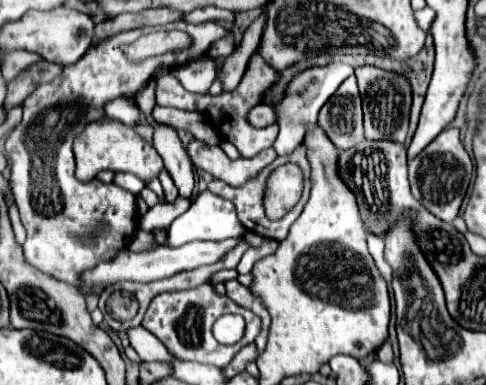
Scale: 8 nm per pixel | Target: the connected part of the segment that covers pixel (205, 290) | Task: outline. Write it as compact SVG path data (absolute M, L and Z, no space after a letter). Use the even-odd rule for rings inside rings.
M200 284L196 288L188 288L188 290L180 290L180 292L158 294L150 302L150 308L146 310L142 326L146 330L150 330L154 336L158 336L162 340L162 344L176 358L180 358L180 360L196 360L196 362L202 362L202 364L214 364L214 366L224 368L238 354L240 348L244 348L246 344L254 342L254 338L258 336L258 332L262 328L262 322L254 312L250 312L250 310L238 306L236 302L228 300L228 296L218 294L212 288L212 284ZM222 314L242 314L244 320L246 320L246 336L234 346L222 346L212 336L212 324Z

